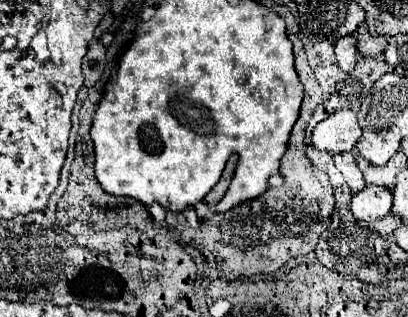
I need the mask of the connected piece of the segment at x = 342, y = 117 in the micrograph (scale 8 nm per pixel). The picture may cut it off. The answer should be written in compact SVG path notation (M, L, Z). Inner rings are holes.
M340 109L316 125L312 133L312 145L314 149L336 155L336 153L352 151L360 137L362 137L362 129L358 125L356 113L350 109Z

